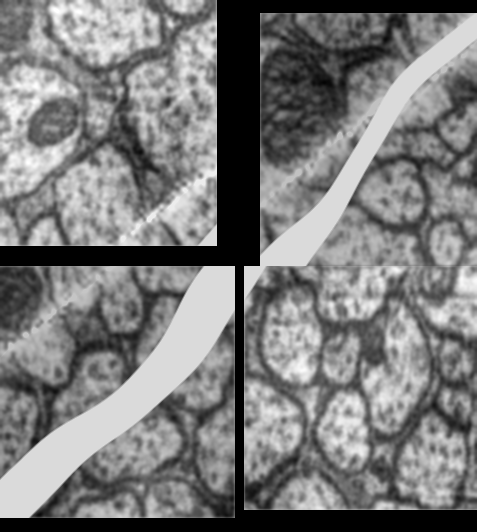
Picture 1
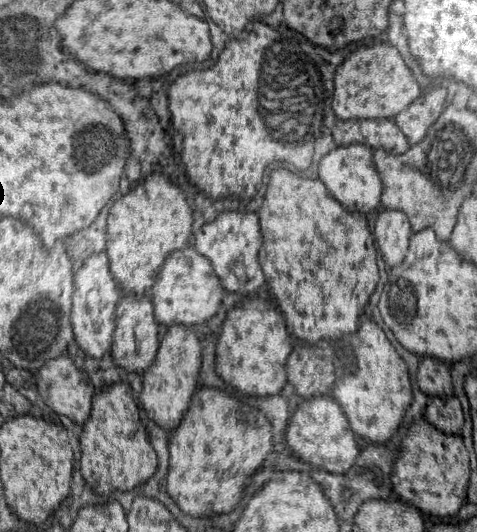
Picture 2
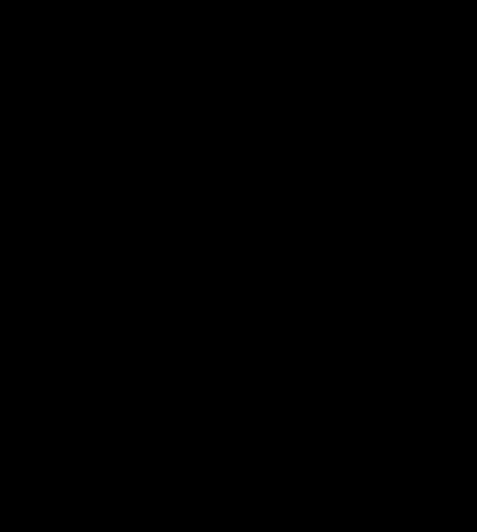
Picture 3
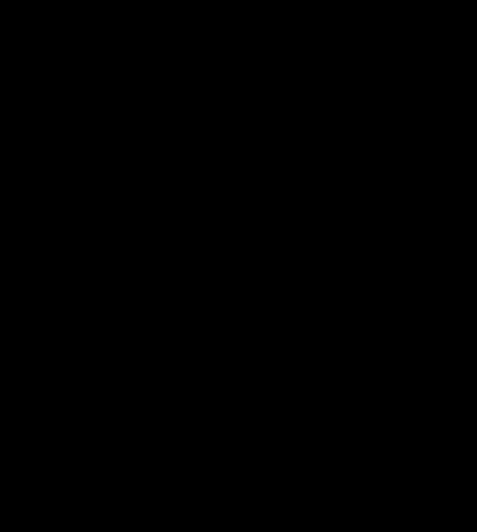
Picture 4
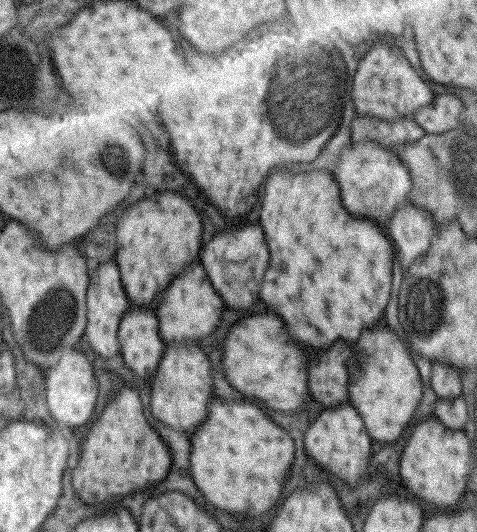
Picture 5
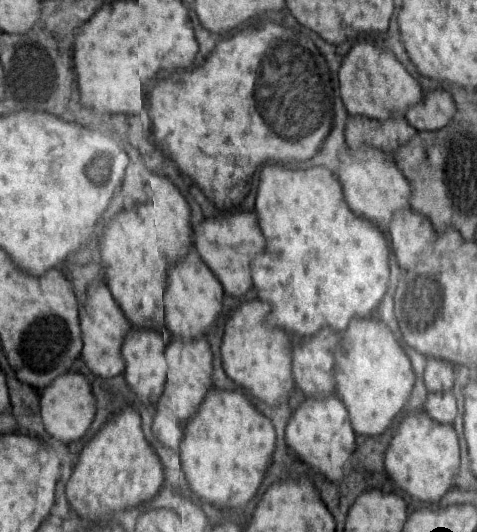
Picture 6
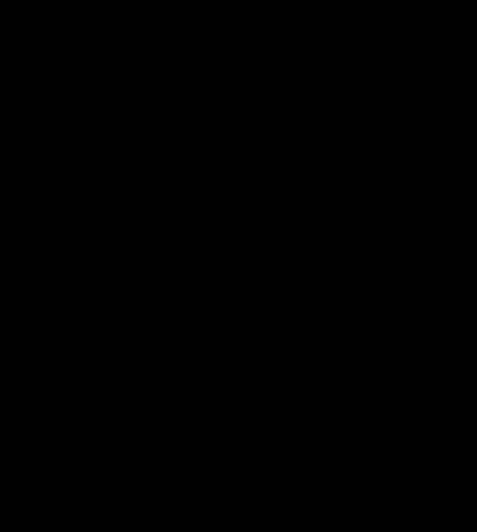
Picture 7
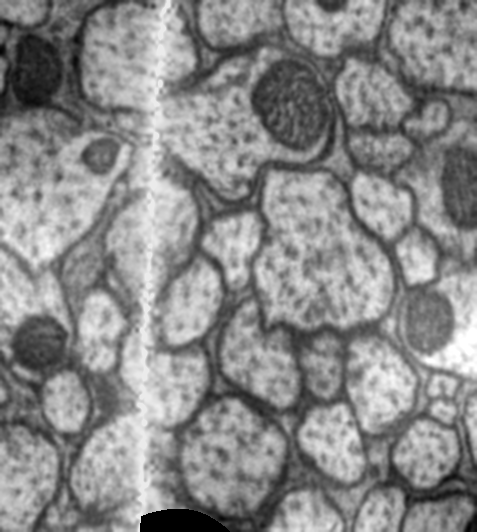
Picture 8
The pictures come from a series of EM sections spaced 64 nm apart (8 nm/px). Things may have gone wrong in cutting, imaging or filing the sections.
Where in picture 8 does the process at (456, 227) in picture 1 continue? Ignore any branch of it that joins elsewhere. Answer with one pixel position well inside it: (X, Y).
(419, 256)

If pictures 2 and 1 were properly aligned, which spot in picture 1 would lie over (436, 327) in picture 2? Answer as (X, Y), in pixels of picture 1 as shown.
(471, 309)

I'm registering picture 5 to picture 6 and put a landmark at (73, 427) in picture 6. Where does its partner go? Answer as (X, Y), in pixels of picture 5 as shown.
(78, 413)

